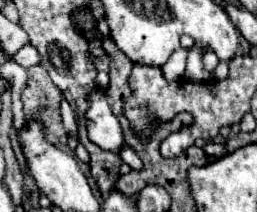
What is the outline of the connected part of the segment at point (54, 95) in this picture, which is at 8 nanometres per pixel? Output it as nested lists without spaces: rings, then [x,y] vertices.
[[[36,65],[28,69],[30,79],[28,85],[22,93],[22,101],[24,101],[24,115],[26,119],[30,119],[32,115],[28,115],[30,111],[36,111],[38,107],[42,109],[42,123],[46,125],[46,137],[60,149],[66,149],[66,131],[62,127],[62,117],[60,114],[60,101],[62,101],[62,93],[60,89],[52,83],[52,79],[48,77],[46,69]]]

